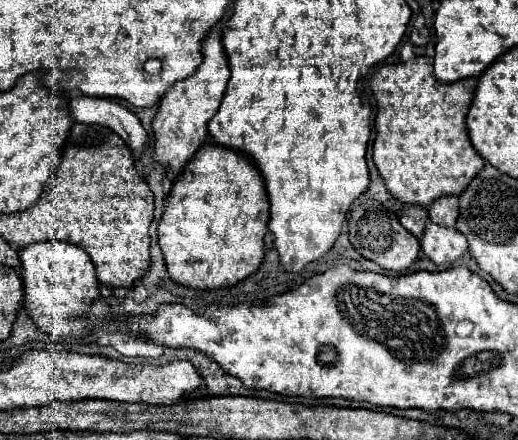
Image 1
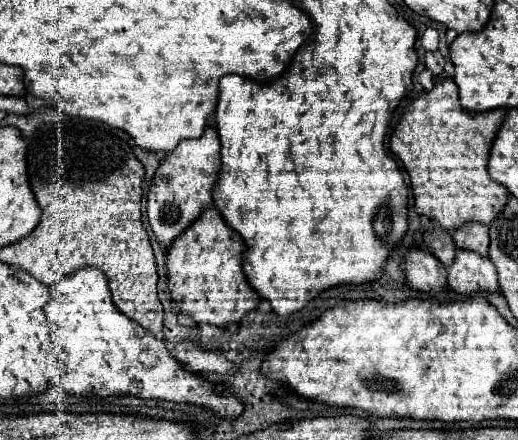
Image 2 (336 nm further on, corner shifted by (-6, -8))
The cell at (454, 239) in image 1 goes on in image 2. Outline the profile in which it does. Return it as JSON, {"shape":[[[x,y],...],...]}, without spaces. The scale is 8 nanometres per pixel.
{"shape":[[[457,250],[455,262],[449,266],[449,286],[459,294],[499,292],[497,270],[489,258],[469,250]]]}

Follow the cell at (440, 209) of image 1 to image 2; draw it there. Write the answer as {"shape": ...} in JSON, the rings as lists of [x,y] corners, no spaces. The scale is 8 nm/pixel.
{"shape":[[[465,224],[459,230],[453,232],[453,240],[457,244],[457,248],[463,250],[471,250],[477,252],[479,256],[487,256],[489,250],[489,228],[485,224]]]}

